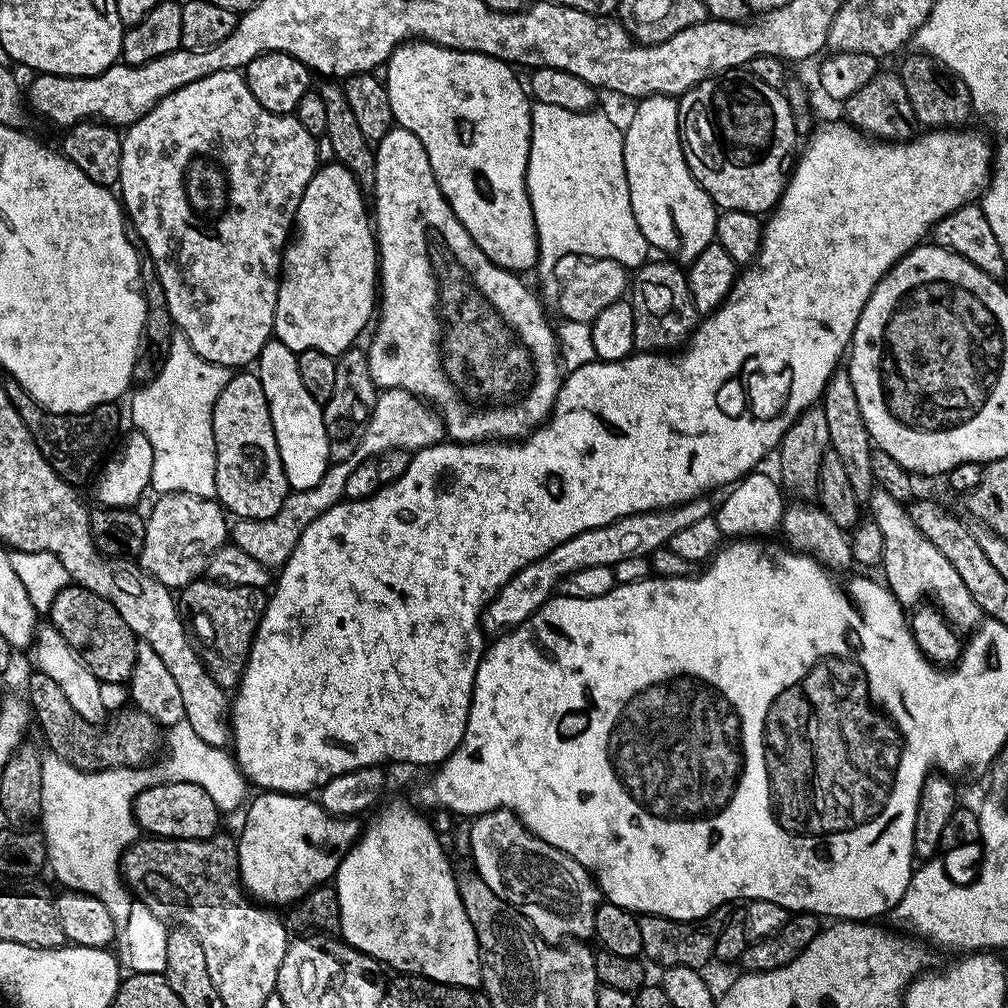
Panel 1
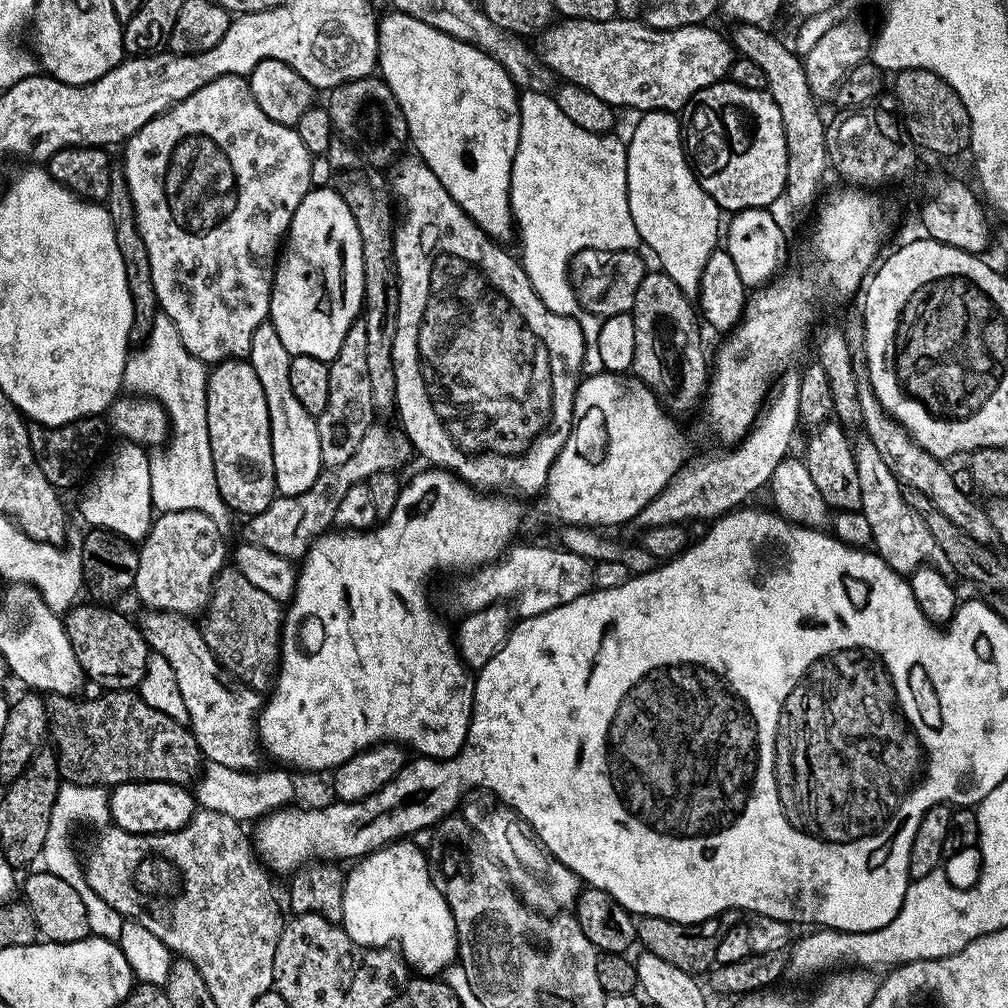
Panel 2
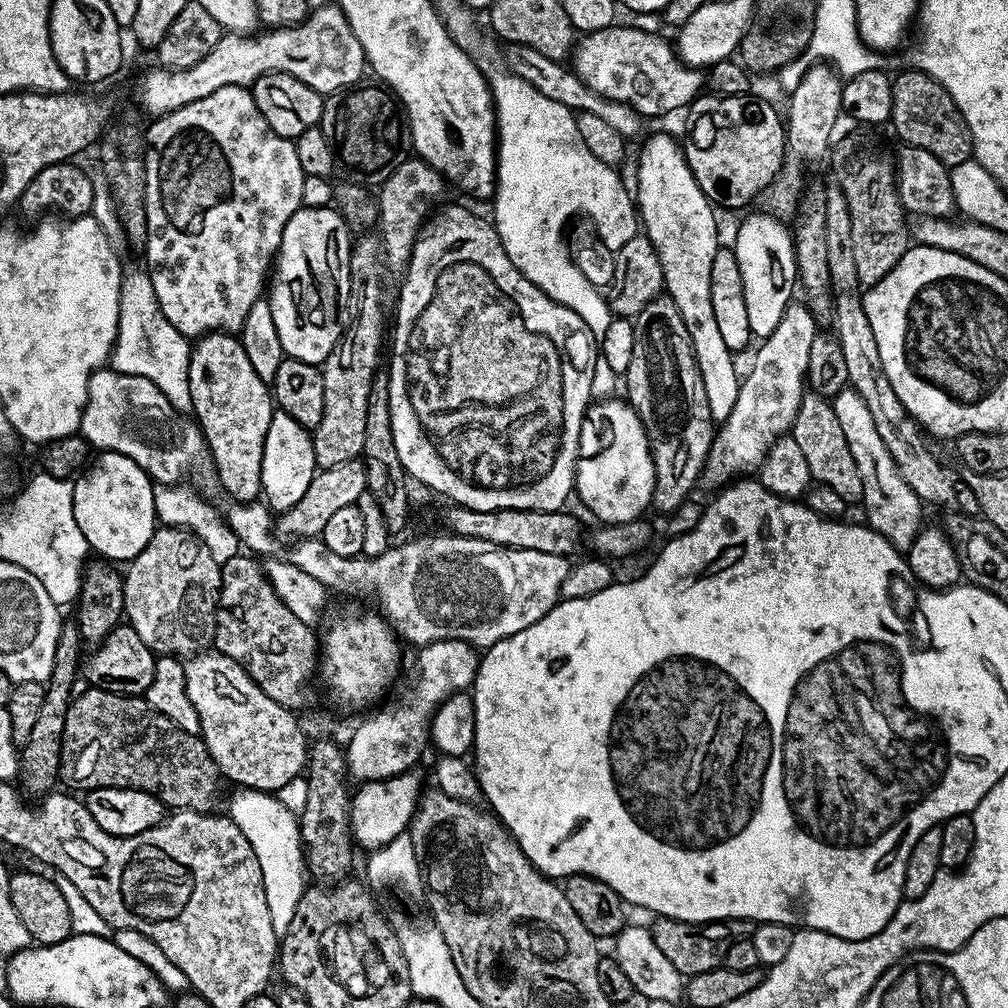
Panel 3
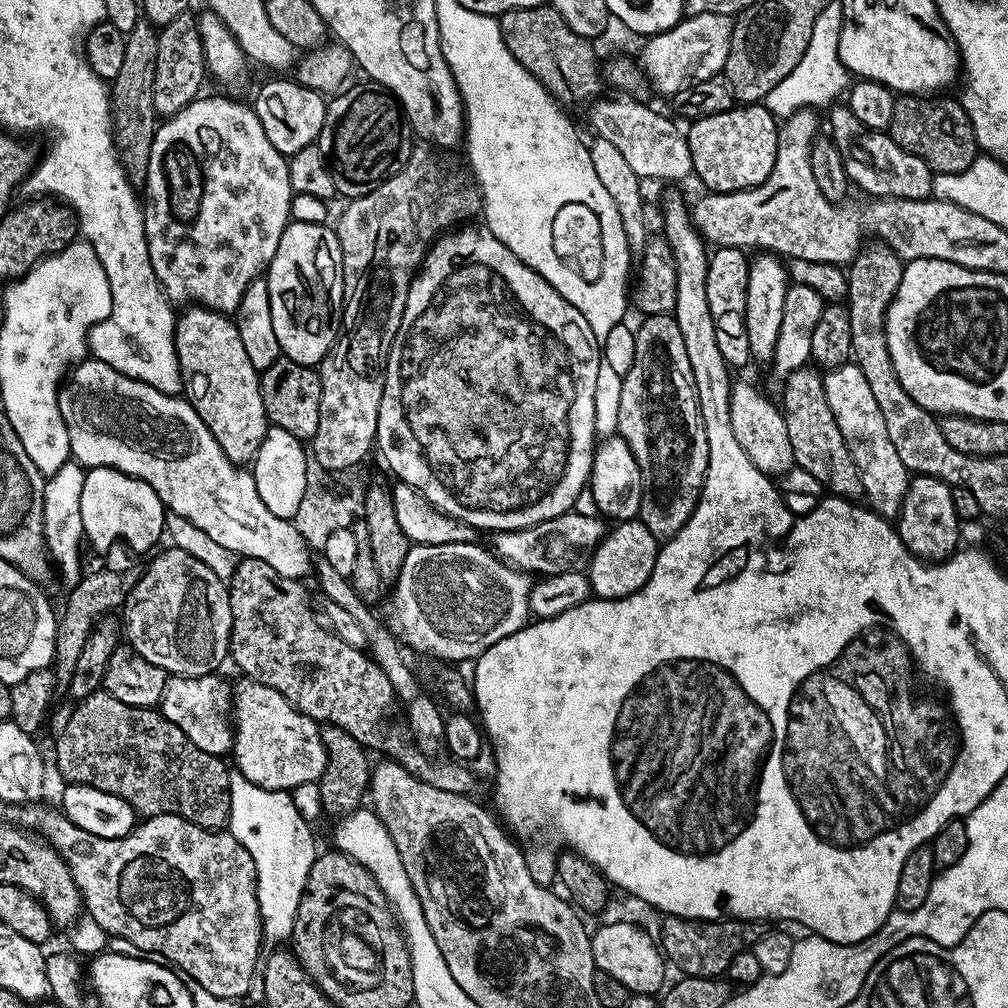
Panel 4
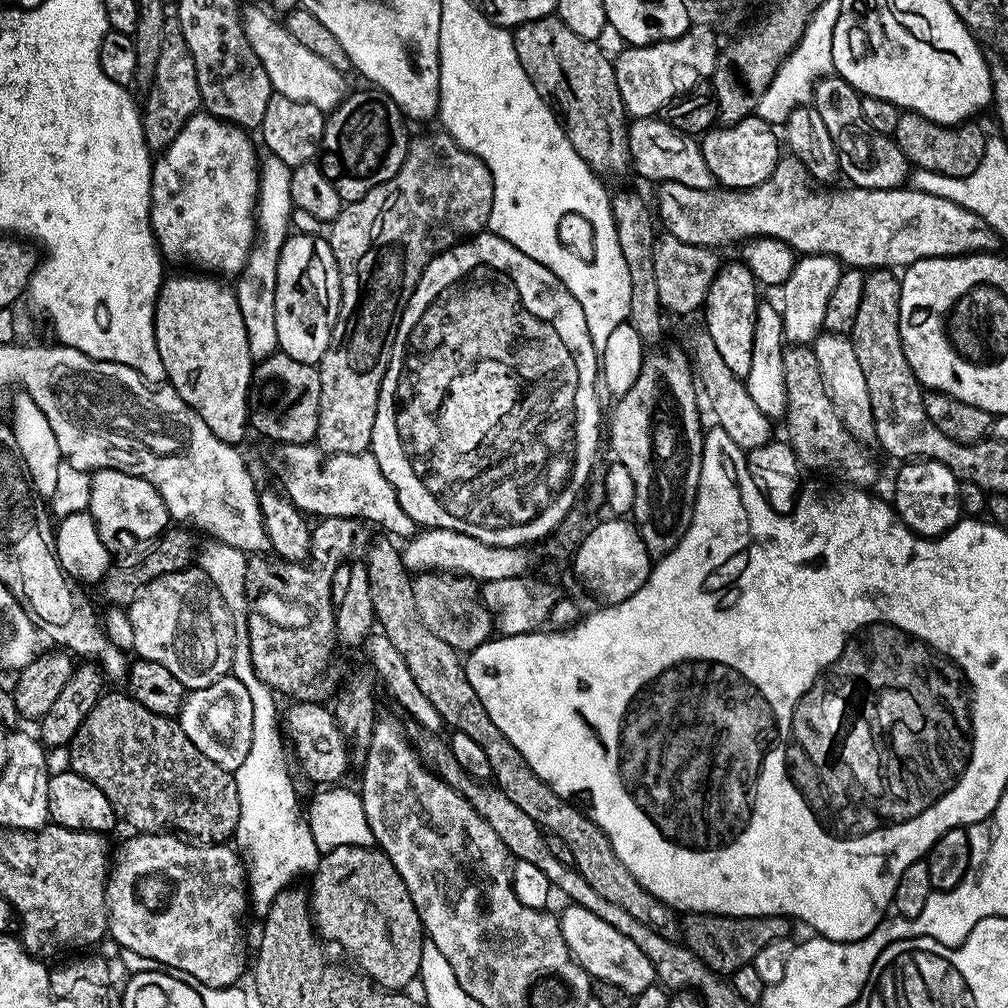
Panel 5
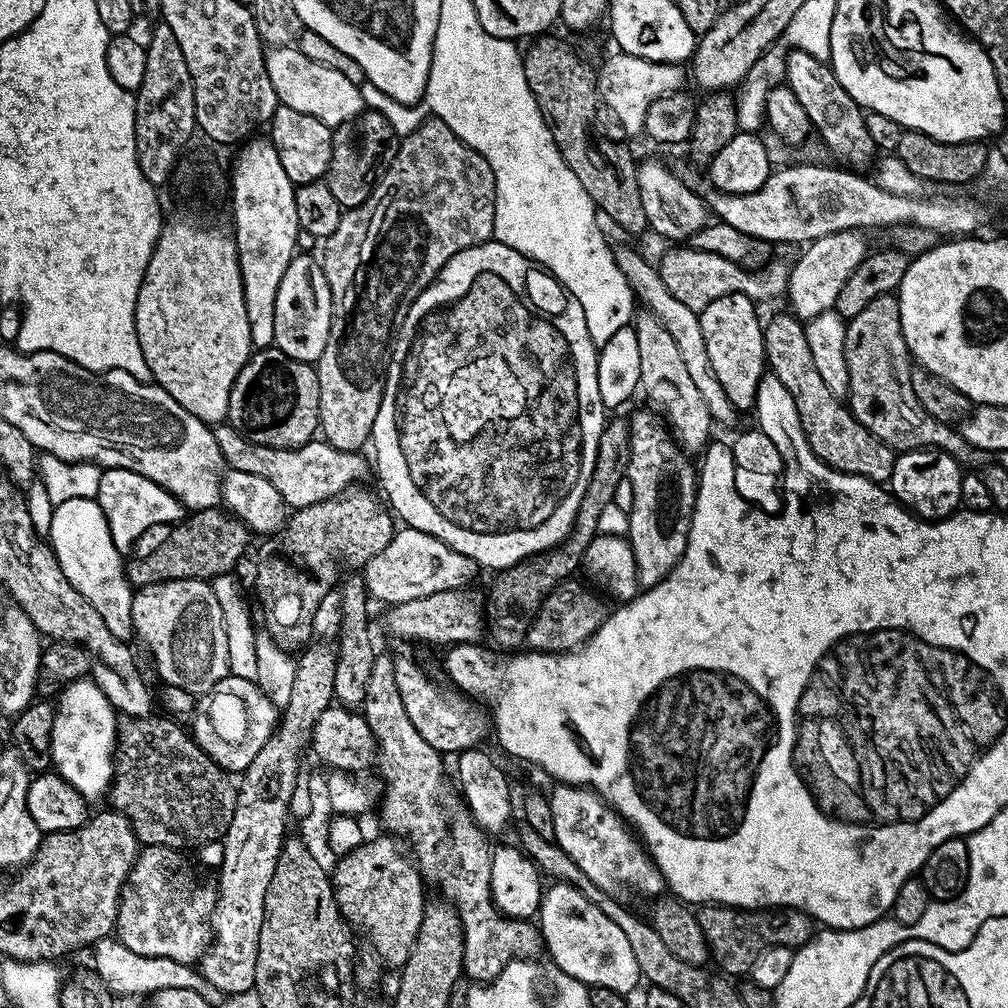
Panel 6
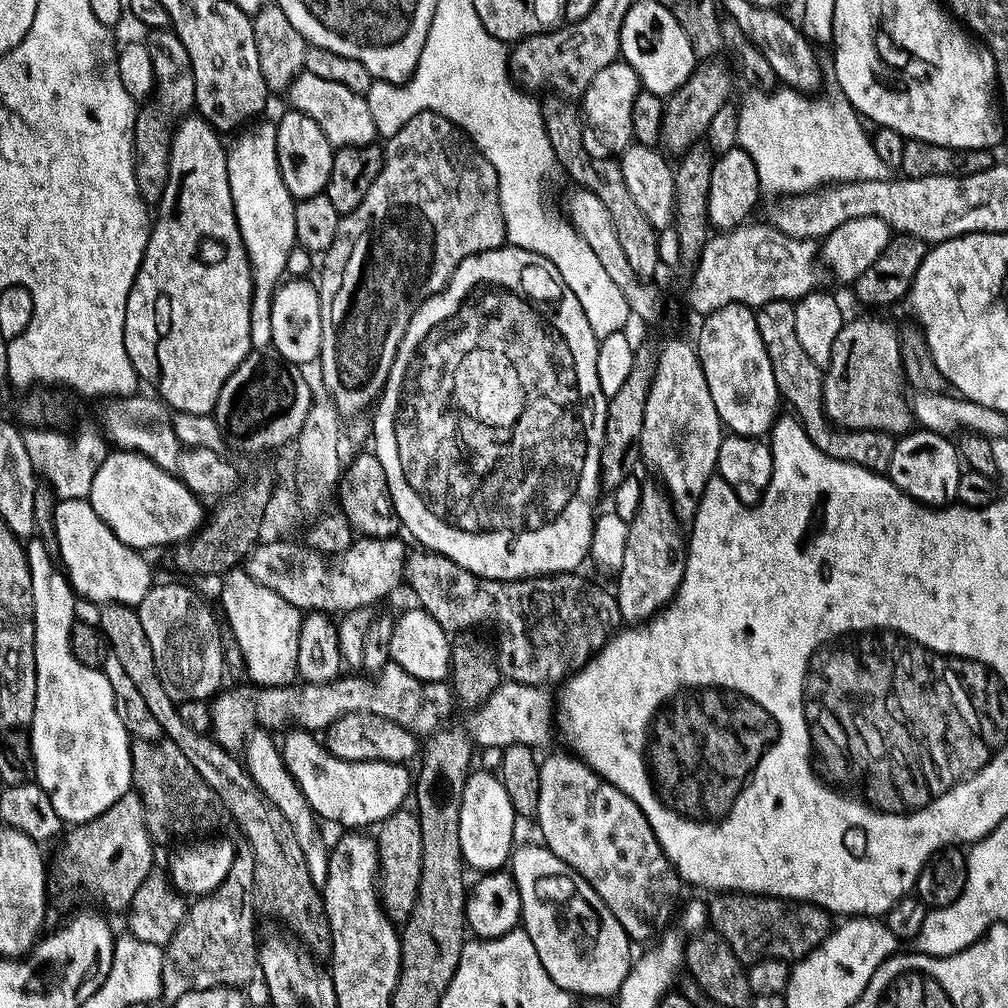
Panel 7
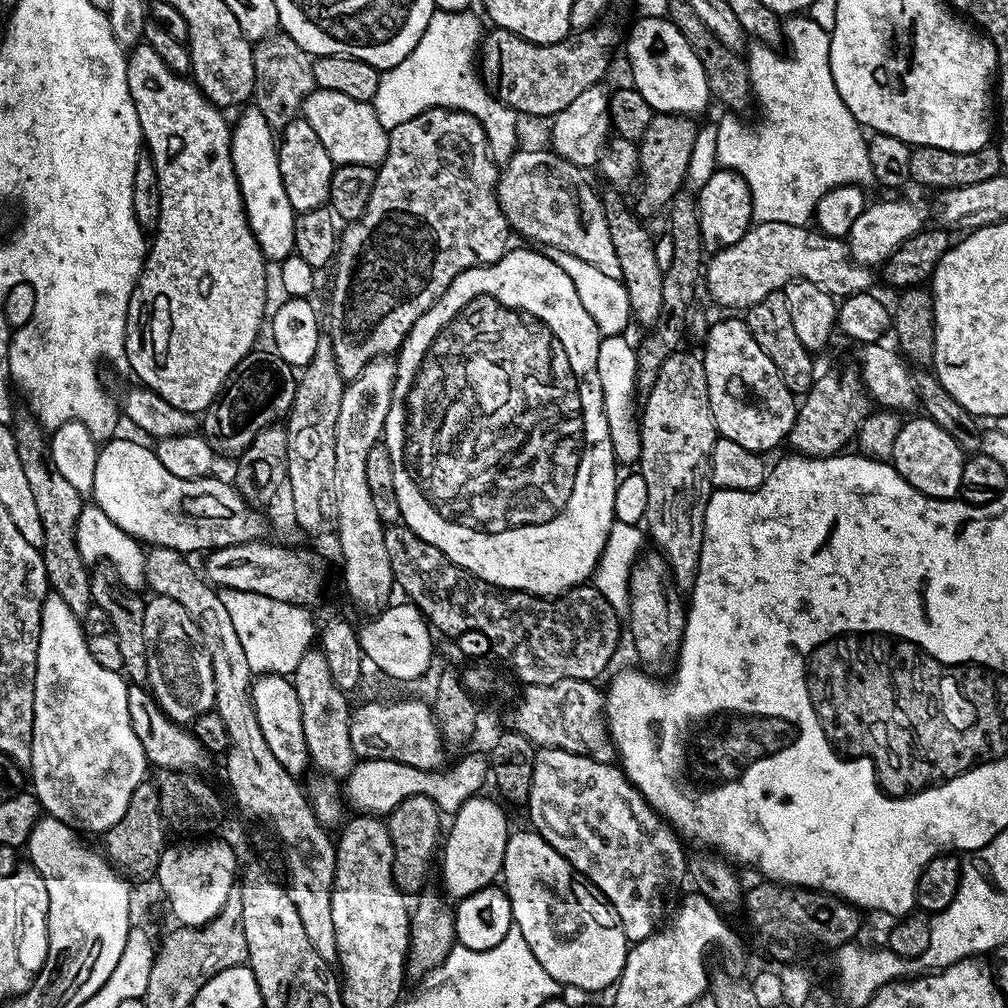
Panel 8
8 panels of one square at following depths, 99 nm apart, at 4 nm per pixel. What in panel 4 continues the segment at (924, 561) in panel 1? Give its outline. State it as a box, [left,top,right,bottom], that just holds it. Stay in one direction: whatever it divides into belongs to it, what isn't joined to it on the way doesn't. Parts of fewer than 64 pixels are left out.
[823,362,910,518]

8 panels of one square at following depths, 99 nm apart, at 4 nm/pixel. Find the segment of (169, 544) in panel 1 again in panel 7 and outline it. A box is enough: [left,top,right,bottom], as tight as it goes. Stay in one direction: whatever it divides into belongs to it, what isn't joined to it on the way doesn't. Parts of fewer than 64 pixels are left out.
[138,582,226,702]

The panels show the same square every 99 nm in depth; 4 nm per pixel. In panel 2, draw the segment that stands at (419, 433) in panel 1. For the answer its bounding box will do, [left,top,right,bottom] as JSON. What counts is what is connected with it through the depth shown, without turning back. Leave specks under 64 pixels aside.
[247,423,413,561]

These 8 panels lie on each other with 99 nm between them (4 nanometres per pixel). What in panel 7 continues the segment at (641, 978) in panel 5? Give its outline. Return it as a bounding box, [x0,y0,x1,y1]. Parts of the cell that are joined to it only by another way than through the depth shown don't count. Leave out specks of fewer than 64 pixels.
[510,843,634,997]

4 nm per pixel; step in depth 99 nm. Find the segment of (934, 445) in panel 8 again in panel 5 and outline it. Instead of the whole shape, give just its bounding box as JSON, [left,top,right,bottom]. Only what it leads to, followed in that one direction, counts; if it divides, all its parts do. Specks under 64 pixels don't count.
[894,459,962,536]

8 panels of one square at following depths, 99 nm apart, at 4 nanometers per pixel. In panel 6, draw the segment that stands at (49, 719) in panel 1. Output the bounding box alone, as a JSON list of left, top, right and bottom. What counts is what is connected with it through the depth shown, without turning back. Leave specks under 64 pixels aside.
[111,715,238,850]

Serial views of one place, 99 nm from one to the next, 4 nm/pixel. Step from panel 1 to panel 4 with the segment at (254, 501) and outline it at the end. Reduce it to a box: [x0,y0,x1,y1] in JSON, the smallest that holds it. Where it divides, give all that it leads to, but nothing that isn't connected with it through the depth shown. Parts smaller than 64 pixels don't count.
[176,307,270,465]

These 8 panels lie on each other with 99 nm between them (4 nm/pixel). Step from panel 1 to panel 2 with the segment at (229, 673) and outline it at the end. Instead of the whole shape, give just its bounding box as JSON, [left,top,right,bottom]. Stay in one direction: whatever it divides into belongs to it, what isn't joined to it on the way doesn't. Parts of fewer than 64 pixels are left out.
[203,566,284,692]

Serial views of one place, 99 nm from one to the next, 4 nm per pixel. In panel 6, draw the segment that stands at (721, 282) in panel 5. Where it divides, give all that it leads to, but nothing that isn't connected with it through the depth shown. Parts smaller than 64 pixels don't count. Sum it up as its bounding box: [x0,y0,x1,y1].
[699,292,766,413]

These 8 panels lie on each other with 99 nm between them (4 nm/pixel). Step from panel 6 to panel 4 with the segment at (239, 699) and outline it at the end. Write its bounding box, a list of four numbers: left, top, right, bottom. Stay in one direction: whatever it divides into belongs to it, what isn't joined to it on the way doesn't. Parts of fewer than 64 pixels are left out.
[158,675,234,757]

